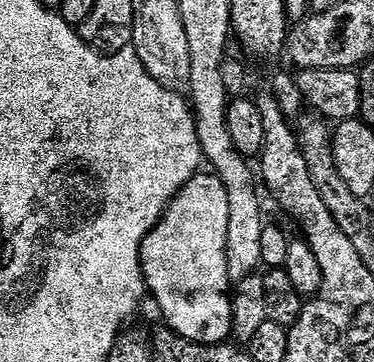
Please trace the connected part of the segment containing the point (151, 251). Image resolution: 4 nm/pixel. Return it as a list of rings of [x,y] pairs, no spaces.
[[[154,227],[152,231],[145,236],[144,242],[141,244],[141,264],[142,264],[142,276],[145,278],[145,284],[149,295],[155,298],[163,318],[166,320],[165,324],[171,331],[177,332],[179,336],[190,340],[194,343],[201,345],[216,346],[219,345],[218,336],[222,336],[222,330],[218,328],[224,328],[224,326],[218,326],[218,324],[226,324],[228,320],[228,309],[232,307],[231,304],[231,292],[232,281],[227,270],[227,240],[218,240],[218,244],[214,244],[214,240],[218,240],[218,236],[214,236],[214,232],[186,232],[186,236],[182,236],[182,232],[158,232]]]

